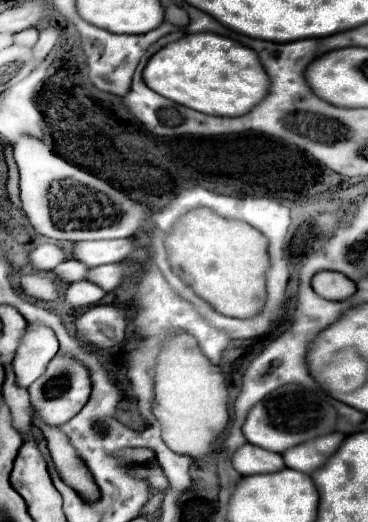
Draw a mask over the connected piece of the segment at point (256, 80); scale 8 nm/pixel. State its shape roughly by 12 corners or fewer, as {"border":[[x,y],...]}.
{"border":[[187,34],[145,84],[203,114],[243,116],[269,92],[255,50]]}

